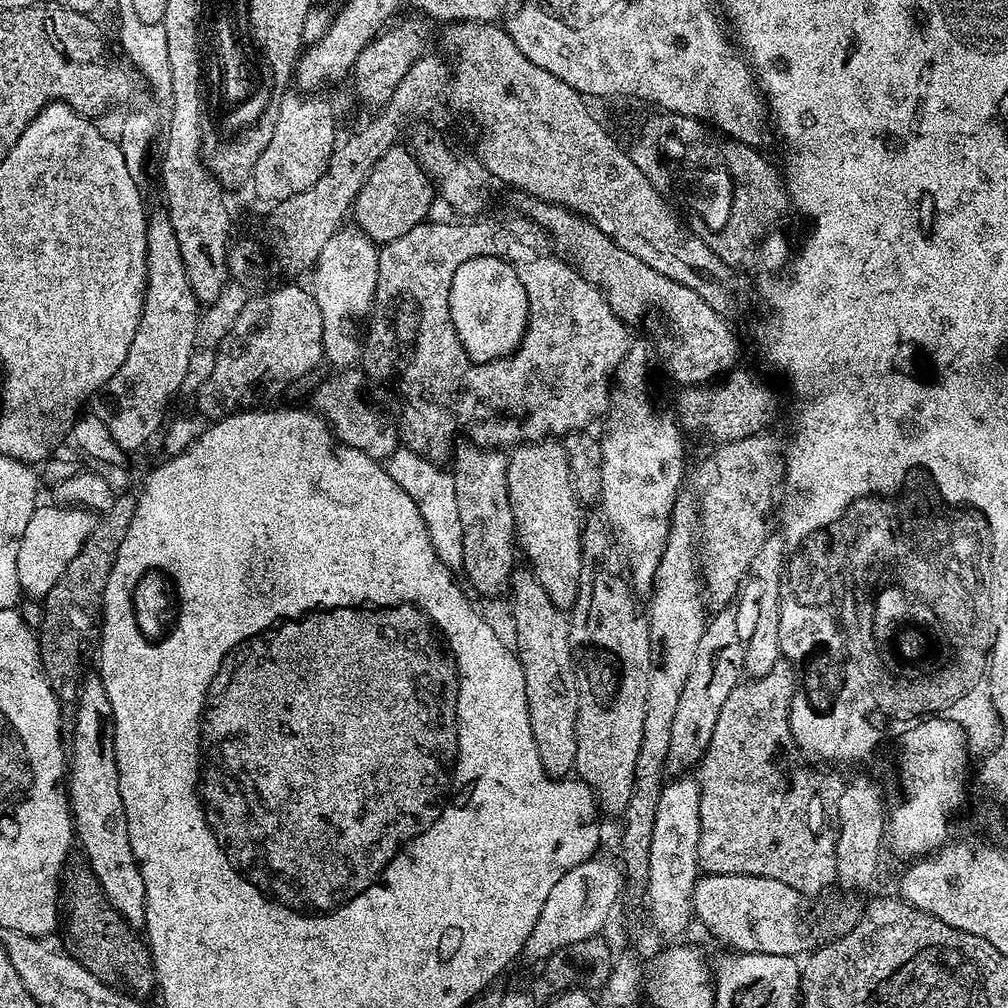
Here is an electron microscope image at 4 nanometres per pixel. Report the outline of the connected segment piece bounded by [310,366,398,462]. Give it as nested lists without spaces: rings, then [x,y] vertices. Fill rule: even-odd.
[[[347,367],[335,373],[329,380],[324,380],[316,388],[312,396],[311,411],[321,416],[328,427],[331,428],[333,436],[346,446],[354,446],[354,450],[362,450],[370,458],[384,462],[394,454],[398,447],[396,432],[388,424],[380,421],[380,416],[364,401],[360,391],[365,391],[366,381],[364,373],[359,367]]]

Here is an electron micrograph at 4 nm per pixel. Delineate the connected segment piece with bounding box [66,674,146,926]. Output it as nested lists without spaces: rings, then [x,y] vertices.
[[[85,675],[80,685],[80,697],[76,707],[76,718],[71,721],[72,744],[70,740],[70,767],[66,772],[66,791],[68,803],[72,806],[72,822],[74,836],[84,847],[84,856],[88,859],[90,874],[100,883],[100,889],[108,904],[116,913],[133,926],[143,925],[144,899],[146,890],[142,882],[140,868],[134,858],[134,850],[130,846],[130,834],[126,822],[126,810],[122,806],[122,794],[118,790],[118,762],[114,754],[114,730],[112,724],[112,707],[110,698],[106,698],[106,686],[99,675]]]

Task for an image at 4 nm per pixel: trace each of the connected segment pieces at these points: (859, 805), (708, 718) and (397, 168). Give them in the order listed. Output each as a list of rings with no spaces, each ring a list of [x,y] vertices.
[[[856,776],[845,783],[840,789],[840,797],[836,800],[834,809],[834,824],[840,829],[834,833],[836,842],[836,878],[848,888],[864,888],[876,876],[876,867],[880,864],[880,839],[886,836],[886,807],[880,788],[868,776]]]
[[[731,607],[721,608],[715,615],[713,620],[711,617],[705,623],[696,656],[692,660],[690,676],[682,686],[682,694],[674,710],[674,720],[670,722],[668,760],[676,763],[680,770],[688,770],[691,764],[693,767],[704,755],[714,734],[714,722],[718,722],[722,705],[726,703],[726,698],[730,698],[730,690],[734,690],[745,675],[745,641],[738,636],[735,611]]]
[[[397,146],[386,150],[383,158],[370,170],[362,190],[352,204],[350,216],[355,227],[363,231],[377,246],[394,242],[394,238],[402,238],[402,234],[407,234],[414,230],[414,226],[429,219],[432,192],[434,196],[433,181],[420,169],[415,155],[407,147],[404,148]]]

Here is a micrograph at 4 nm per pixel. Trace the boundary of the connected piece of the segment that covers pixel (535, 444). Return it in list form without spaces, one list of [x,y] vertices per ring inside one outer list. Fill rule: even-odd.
[[[549,438],[547,440],[533,440],[531,444],[518,444],[515,448],[511,449],[510,455],[508,456],[508,473],[506,474],[506,482],[508,483],[508,493],[510,494],[510,510],[514,514],[514,526],[516,527],[516,534],[514,537],[515,543],[518,545],[519,551],[522,553],[524,551],[524,556],[528,561],[526,561],[527,567],[532,571],[534,575],[538,578],[538,582],[542,586],[542,590],[546,590],[546,594],[550,594],[550,602],[554,602],[554,606],[563,608],[565,610],[571,609],[572,605],[576,602],[576,595],[580,589],[580,571],[584,568],[584,554],[582,551],[582,543],[580,544],[580,509],[582,509],[582,504],[577,500],[575,496],[575,490],[571,484],[570,476],[570,466],[567,465],[567,452],[564,449],[563,443],[559,439]]]

